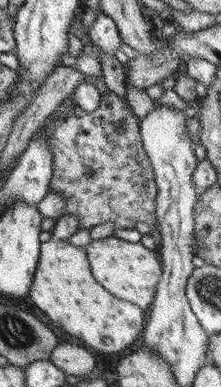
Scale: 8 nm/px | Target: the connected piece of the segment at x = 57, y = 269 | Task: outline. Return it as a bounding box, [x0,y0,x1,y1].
[29,239,143,353]

